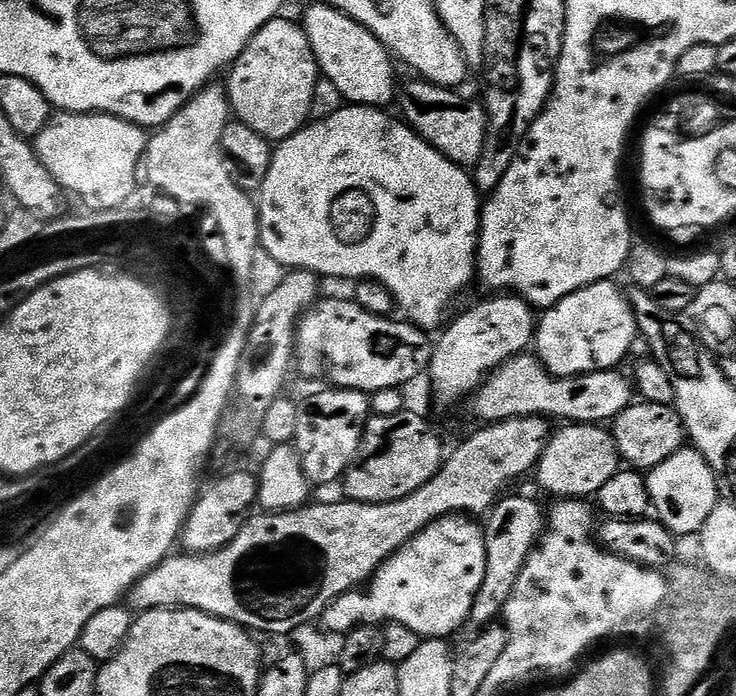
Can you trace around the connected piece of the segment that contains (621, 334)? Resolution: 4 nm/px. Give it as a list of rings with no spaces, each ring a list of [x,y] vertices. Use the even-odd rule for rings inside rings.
[[[600,280],[562,298],[562,302],[547,309],[539,317],[534,337],[534,352],[552,377],[585,376],[591,372],[610,372],[619,369],[635,340],[638,340],[636,319],[625,289],[620,289],[612,280]]]

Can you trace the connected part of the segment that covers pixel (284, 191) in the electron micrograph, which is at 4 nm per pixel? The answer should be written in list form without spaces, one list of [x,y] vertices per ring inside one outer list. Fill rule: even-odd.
[[[348,104],[330,114],[330,118],[312,120],[290,138],[279,141],[272,153],[270,170],[258,189],[258,211],[260,248],[268,251],[272,258],[284,264],[288,270],[304,269],[315,272],[320,278],[333,276],[336,280],[352,280],[351,282],[376,280],[390,290],[399,311],[404,311],[403,315],[411,323],[425,330],[433,330],[432,328],[436,327],[439,329],[445,323],[444,315],[447,314],[448,307],[455,302],[456,295],[474,280],[478,272],[482,196],[476,190],[475,179],[460,165],[447,160],[437,148],[430,147],[403,119],[395,120],[383,107],[369,108],[366,104]]]

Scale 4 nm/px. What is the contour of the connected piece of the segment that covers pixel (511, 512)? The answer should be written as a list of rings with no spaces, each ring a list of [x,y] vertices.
[[[505,495],[496,501],[496,507],[487,513],[486,521],[483,525],[484,541],[486,542],[486,574],[482,578],[482,586],[478,586],[478,594],[472,603],[471,623],[477,624],[476,628],[483,630],[493,622],[501,619],[504,608],[508,604],[510,594],[514,590],[514,586],[518,582],[518,574],[522,574],[526,558],[531,554],[532,548],[540,540],[540,535],[544,533],[544,525],[546,523],[546,512],[542,507],[539,508],[534,501],[528,496],[512,496]]]

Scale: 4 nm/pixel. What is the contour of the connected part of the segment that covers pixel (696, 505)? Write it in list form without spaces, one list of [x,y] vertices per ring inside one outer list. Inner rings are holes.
[[[691,446],[681,448],[651,469],[646,479],[657,519],[680,538],[688,534],[697,535],[720,502],[716,475],[704,456]]]

